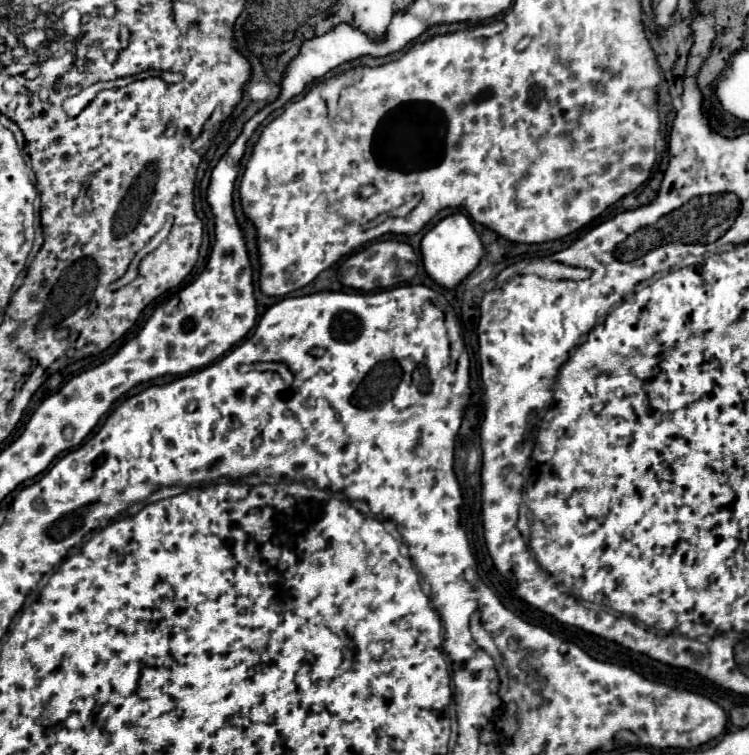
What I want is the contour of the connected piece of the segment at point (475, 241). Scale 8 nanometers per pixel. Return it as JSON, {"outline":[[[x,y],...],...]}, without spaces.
{"outline":[[[449,214],[439,220],[421,240],[423,266],[427,274],[443,288],[455,288],[463,278],[467,278],[483,256],[483,244],[477,236],[471,220],[465,214]]]}

